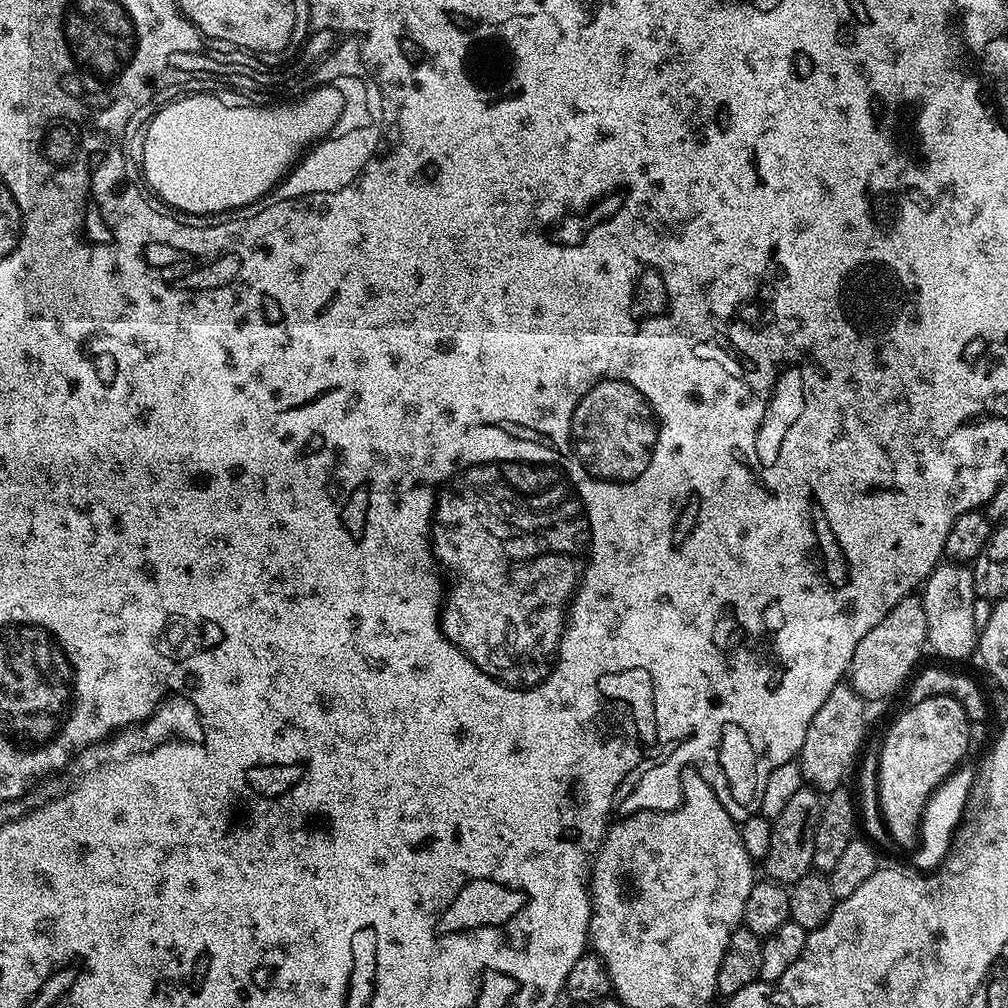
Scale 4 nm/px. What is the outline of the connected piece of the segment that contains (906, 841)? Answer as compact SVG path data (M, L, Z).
M950 696L930 697L925 701L918 702L911 706L906 707L904 713L897 718L892 724L892 729L888 732L888 737L884 740L884 745L880 748L880 773L876 776L876 796L880 799L880 816L884 819L884 824L888 827L888 832L892 835L892 840L900 848L909 848L909 850L915 849L920 843L920 820L923 817L923 810L927 804L927 800L931 798L931 794L952 772L955 772L959 768L964 759L963 756L969 755L968 748L968 731L969 720L966 716L966 711L962 710L962 706Z

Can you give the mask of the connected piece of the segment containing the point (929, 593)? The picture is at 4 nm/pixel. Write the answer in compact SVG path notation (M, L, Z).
M960 562L937 564L922 585L920 596L926 610L927 647L932 648L944 660L964 660L978 648L978 620L976 624L976 604L978 597L974 591L971 567Z

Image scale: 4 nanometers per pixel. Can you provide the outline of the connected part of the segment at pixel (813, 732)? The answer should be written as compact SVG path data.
M842 682L818 706L818 714L808 723L806 738L800 747L798 763L801 777L811 787L827 794L845 783L844 775L856 760L856 751L864 740L864 708L866 702L847 683Z

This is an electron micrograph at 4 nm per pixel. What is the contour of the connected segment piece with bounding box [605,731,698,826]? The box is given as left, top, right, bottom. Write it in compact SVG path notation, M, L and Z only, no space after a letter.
M696 731L691 734L681 734L668 740L659 750L645 755L634 768L624 773L619 782L615 796L607 799L608 812L605 823L613 825L618 818L633 816L636 812L668 812L677 808L681 802L680 775L684 769L696 761Z

